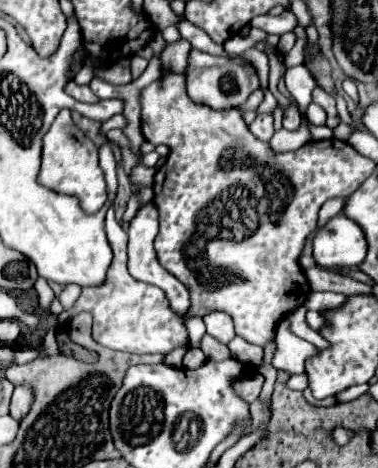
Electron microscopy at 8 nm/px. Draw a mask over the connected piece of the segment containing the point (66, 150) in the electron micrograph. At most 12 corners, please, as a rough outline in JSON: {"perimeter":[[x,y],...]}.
{"perimeter":[[61,110],[39,182],[95,214],[107,200],[97,146]]}

